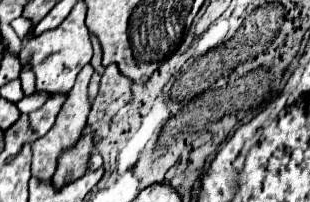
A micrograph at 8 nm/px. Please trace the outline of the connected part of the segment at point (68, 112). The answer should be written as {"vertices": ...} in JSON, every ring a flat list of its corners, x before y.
{"vertices":[[91,65,83,67,83,71,79,71,73,89,67,93,67,99,63,101,63,107,61,107,61,111,59,111,59,115,55,119,55,125,51,127,51,131,43,139,37,139,33,143,33,177,41,179,45,183,53,179,55,167,57,167,57,159,59,159,61,151,69,151,71,147,75,147,75,143,79,143,79,139,85,133,87,117,89,117,89,111,91,111,91,99,87,95,87,85,91,81,91,75,93,75,93,67]]}

